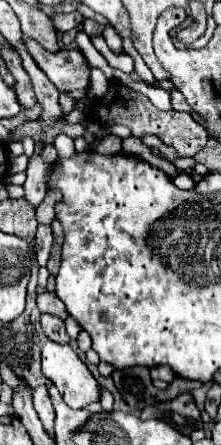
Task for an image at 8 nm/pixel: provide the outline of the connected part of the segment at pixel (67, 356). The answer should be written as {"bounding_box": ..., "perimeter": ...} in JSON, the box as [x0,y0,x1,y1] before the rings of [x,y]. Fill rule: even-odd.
{"bounding_box":[43,340,101,410],"perimeter":[[[49,340],[43,346],[43,374],[57,386],[65,404],[75,410],[101,398],[97,380],[69,344]]]}

